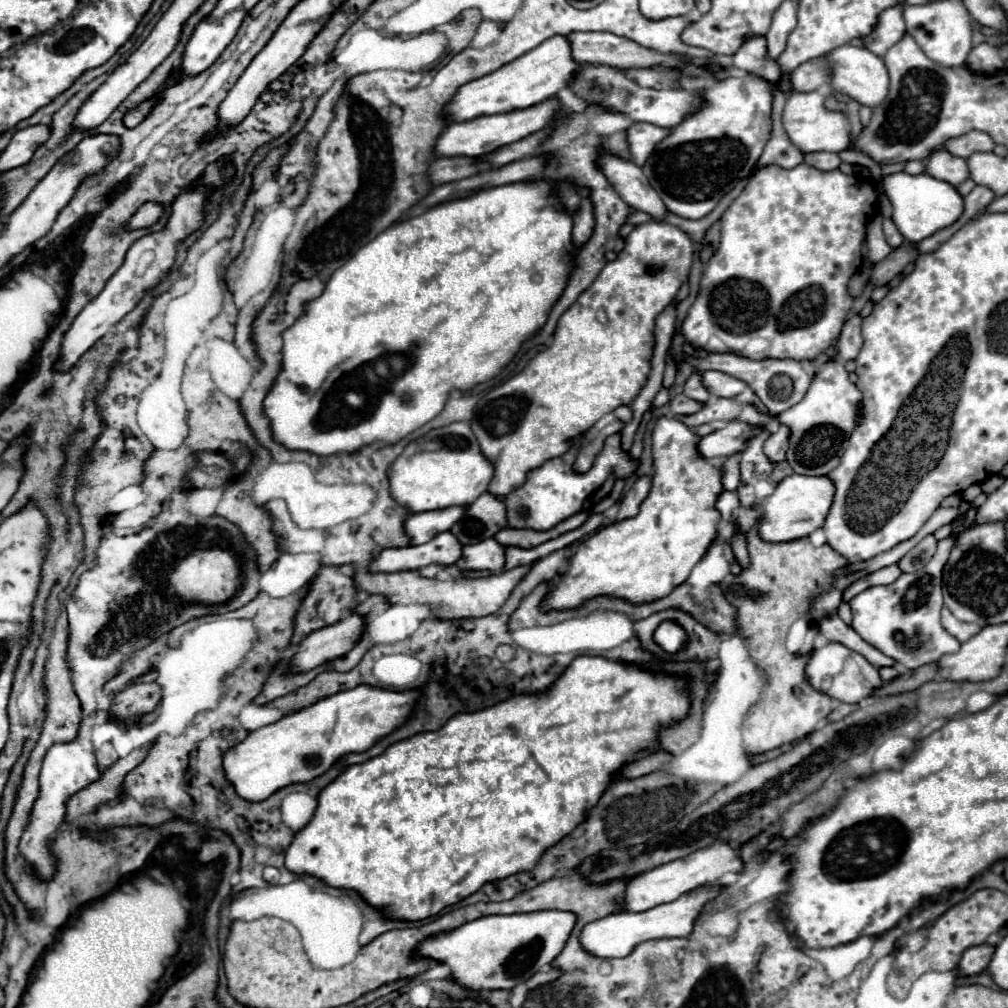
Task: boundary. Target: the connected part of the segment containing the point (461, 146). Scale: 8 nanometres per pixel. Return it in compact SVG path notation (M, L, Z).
M548 99L548 103L534 105L530 109L518 109L514 113L500 113L494 117L478 117L474 121L464 121L458 125L448 125L434 143L434 159L442 157L478 157L484 153L492 153L498 147L516 143L548 125L548 121L560 111L556 99Z

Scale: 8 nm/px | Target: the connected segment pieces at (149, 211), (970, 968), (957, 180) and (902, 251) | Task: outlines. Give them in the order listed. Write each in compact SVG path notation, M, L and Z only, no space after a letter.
M146 201L142 203L136 213L126 221L122 227L124 231L138 231L138 229L148 229L152 227L160 217L164 215L164 205L158 201Z
M976 945L976 947L966 949L960 963L958 963L958 967L956 967L956 973L960 977L982 973L986 969L992 953L994 953L992 945Z
M934 151L928 159L926 159L926 173L936 177L936 179L942 179L950 185L960 185L964 183L968 177L970 177L970 171L968 171L968 165L962 157L954 157L952 153L948 151Z
M902 245L902 247L894 249L884 261L880 261L880 263L874 265L868 283L870 283L872 287L882 287L882 285L886 285L890 279L894 279L894 277L896 277L908 263L912 263L914 259L916 259L914 247Z

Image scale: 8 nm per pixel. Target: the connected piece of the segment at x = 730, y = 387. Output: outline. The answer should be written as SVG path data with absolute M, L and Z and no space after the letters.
M704 371L702 385L706 385L706 389L710 389L710 393L716 397L736 397L748 387L744 381L720 371Z

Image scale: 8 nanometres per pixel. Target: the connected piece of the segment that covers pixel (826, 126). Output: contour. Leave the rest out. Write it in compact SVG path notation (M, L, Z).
M818 91L792 93L788 97L788 101L786 101L786 105L784 105L784 113L782 113L784 131L786 131L788 139L802 153L810 153L810 151L834 151L834 153L840 153L844 149L848 149L848 143L850 143L848 121L844 117L844 113L826 111L824 99L826 99L826 95L822 95Z

